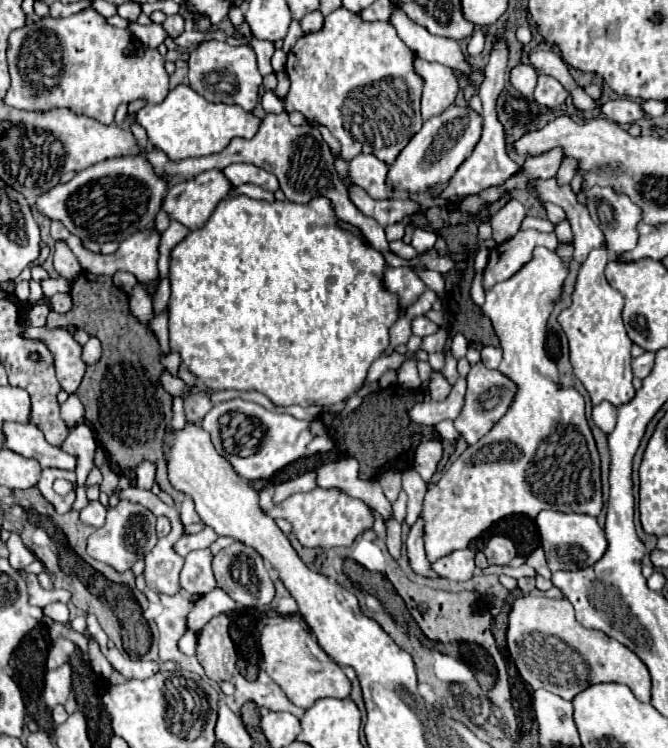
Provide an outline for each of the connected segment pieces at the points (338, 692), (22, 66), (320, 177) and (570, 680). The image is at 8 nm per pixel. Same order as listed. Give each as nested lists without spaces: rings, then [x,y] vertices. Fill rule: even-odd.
[[[287,617],[281,623],[265,625],[259,643],[263,653],[265,673],[285,691],[285,695],[293,705],[301,709],[309,709],[317,699],[349,697],[351,681],[341,671],[341,667],[333,659],[329,659],[329,655],[319,647],[317,639],[301,619]]]
[[[85,9],[65,19],[43,17],[37,23],[27,23],[23,29],[13,31],[9,35],[7,61],[11,73],[11,89],[7,91],[5,103],[15,109],[47,111],[51,107],[69,107],[79,115],[87,115],[103,125],[111,125],[121,103],[131,103],[135,99],[153,103],[165,99],[169,93],[169,75],[163,69],[163,57],[157,53],[157,49],[135,47],[127,29],[107,25],[105,19],[93,9]]]
[[[279,113],[279,115],[265,115],[259,131],[255,133],[255,137],[251,139],[241,139],[235,137],[227,149],[223,149],[221,153],[209,155],[209,157],[197,157],[197,159],[183,159],[183,161],[171,161],[163,151],[157,151],[157,147],[147,147],[145,151],[149,151],[149,163],[153,163],[153,167],[157,167],[157,171],[165,171],[165,175],[169,175],[169,183],[177,177],[181,179],[193,179],[193,175],[199,175],[201,171],[211,171],[211,169],[219,169],[223,171],[227,165],[231,163],[253,163],[269,173],[273,173],[279,179],[279,187],[285,193],[285,197],[293,203],[307,203],[313,197],[329,197],[333,201],[335,213],[341,221],[351,223],[353,227],[357,227],[367,241],[377,249],[377,251],[391,251],[389,249],[389,241],[385,237],[385,229],[375,221],[369,219],[365,215],[361,215],[361,211],[357,211],[357,207],[353,207],[353,203],[349,203],[349,191],[345,187],[345,183],[339,179],[337,169],[333,167],[333,153],[327,147],[327,143],[323,141],[321,133],[315,127],[295,127],[289,123],[287,113]]]
[[[565,597],[515,599],[507,623],[507,651],[523,681],[527,681],[533,689],[547,689],[567,701],[589,685],[603,681],[625,683],[643,703],[649,703],[651,699],[651,677],[643,661],[603,631],[581,627],[575,619],[573,605]]]

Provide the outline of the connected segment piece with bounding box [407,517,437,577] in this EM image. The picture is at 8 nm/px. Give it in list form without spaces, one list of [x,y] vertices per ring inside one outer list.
[[[419,517],[417,523],[411,527],[409,537],[407,537],[407,555],[411,561],[411,567],[415,573],[425,575],[425,577],[437,577],[431,569],[429,569],[429,561],[425,557],[425,549],[423,549],[423,519]]]

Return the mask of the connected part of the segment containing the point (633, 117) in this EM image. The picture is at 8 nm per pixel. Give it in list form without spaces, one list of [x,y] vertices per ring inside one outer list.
[[[615,99],[615,101],[601,103],[599,105],[599,111],[607,119],[611,119],[611,121],[615,121],[619,125],[635,123],[635,121],[639,121],[643,117],[643,111],[641,111],[639,103],[633,101],[633,99]]]

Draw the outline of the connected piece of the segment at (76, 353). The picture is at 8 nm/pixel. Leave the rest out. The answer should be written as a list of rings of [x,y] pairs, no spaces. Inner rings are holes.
[[[21,311],[21,335],[25,339],[37,339],[53,351],[55,359],[55,373],[57,381],[63,391],[69,395],[75,393],[79,387],[83,373],[85,373],[85,363],[81,361],[81,345],[73,339],[71,331],[67,329],[47,329],[47,327],[33,327],[27,321],[27,313]]]

